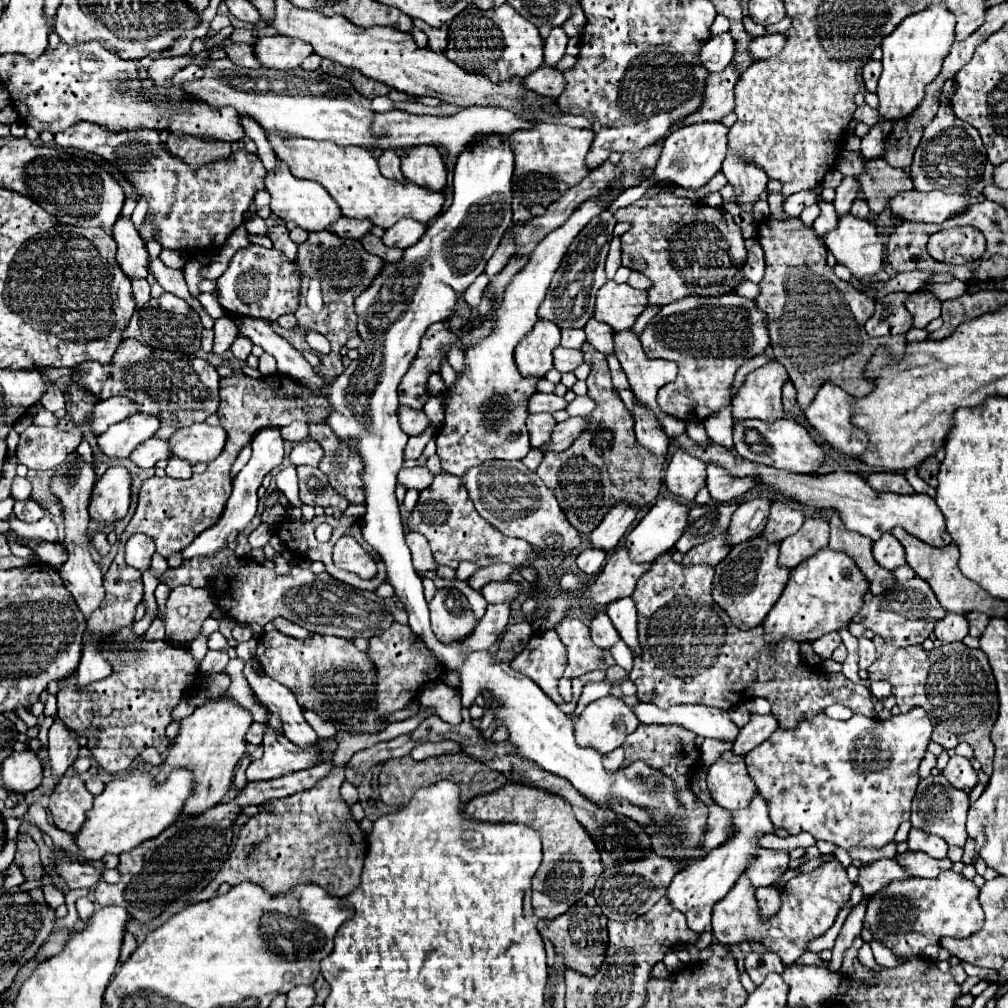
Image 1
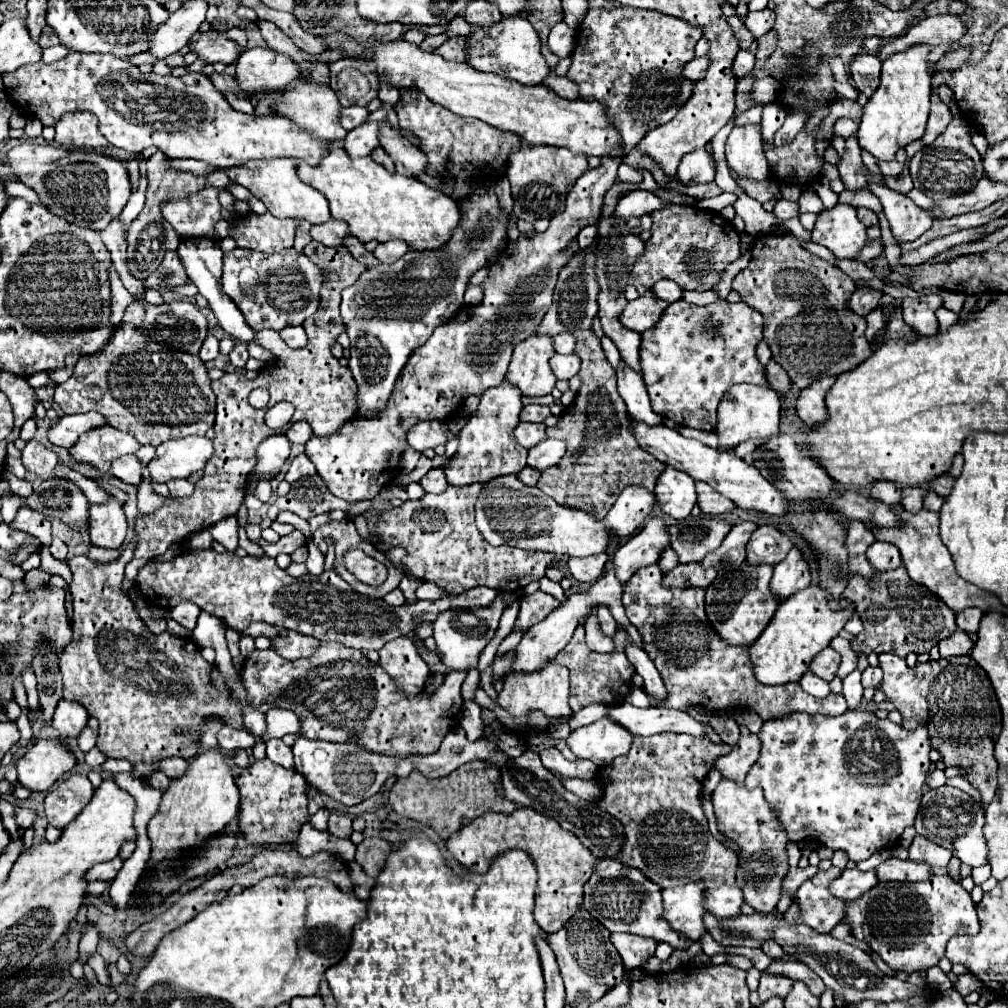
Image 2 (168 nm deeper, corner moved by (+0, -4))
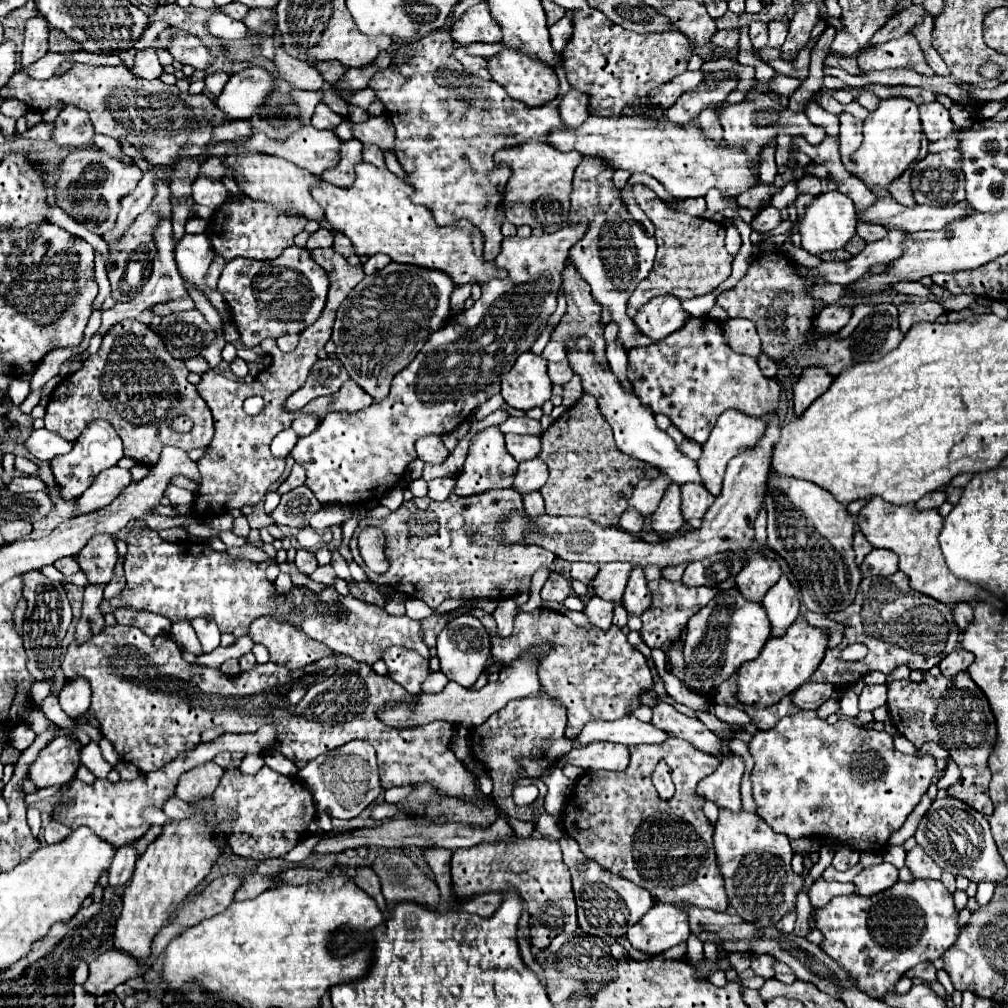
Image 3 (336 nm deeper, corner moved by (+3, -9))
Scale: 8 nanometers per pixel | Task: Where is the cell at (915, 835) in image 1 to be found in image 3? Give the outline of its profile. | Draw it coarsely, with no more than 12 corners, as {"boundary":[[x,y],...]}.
{"boundary":[[921,846],[907,852],[905,866],[915,878],[939,880],[943,870]]}

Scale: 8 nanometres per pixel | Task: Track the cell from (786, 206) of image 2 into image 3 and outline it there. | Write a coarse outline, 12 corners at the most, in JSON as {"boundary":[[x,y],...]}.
{"boundary":[[765,206],[751,222],[757,232],[771,232],[781,212]]}

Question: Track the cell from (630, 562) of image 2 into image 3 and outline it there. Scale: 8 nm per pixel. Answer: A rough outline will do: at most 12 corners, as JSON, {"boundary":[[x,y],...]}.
{"boundary":[[609,562],[593,578],[595,594],[621,602],[635,564]]}

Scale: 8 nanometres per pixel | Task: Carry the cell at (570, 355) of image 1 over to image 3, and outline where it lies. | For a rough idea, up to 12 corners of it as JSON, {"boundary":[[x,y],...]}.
{"boundary":[[567,360],[549,362],[549,378],[553,384],[571,380],[573,368]]}

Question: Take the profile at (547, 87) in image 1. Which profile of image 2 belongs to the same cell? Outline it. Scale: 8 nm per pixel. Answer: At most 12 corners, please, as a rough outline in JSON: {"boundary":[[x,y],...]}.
{"boundary":[[554,73],[544,81],[562,99],[580,97],[578,85]]}

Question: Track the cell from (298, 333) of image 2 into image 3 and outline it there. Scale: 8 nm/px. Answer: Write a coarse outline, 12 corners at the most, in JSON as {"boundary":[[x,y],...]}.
{"boundary":[[299,334],[277,338],[283,352],[295,350]]}

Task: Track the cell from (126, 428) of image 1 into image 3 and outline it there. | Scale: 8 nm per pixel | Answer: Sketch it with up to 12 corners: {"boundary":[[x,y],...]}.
{"boundary":[[93,420],[51,460],[63,498],[77,498],[123,458],[109,422]]}

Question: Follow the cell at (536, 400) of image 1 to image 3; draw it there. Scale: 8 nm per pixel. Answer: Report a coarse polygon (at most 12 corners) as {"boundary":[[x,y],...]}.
{"boundary":[[507,418],[501,432],[513,434],[539,434],[539,420]]}

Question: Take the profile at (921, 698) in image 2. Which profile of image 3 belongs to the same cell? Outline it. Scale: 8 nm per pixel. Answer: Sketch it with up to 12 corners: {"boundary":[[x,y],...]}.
{"boundary":[[967,672],[887,684],[915,748],[941,744],[961,778],[949,796],[985,816],[997,724]]}

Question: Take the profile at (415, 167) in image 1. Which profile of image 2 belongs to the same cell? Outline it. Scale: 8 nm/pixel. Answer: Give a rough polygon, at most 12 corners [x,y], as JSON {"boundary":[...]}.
{"boundary":[[388,121],[380,125],[380,147],[400,175],[426,171],[424,153]]}

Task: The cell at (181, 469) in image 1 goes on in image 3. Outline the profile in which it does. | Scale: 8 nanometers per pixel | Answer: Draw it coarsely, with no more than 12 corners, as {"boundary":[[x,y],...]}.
{"boundary":[[169,486],[165,496],[171,506],[193,504],[193,492]]}

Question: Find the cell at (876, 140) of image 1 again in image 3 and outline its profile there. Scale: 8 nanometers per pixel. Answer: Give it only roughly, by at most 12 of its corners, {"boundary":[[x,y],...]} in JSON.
{"boundary":[[905,170],[887,190],[903,206],[915,206]]}

